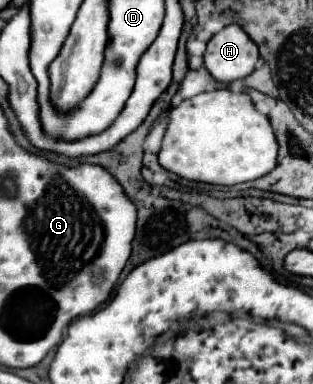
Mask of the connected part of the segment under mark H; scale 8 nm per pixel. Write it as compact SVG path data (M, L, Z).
M237 24L225 26L207 42L205 68L219 82L229 84L247 78L255 70L257 60L255 42Z

